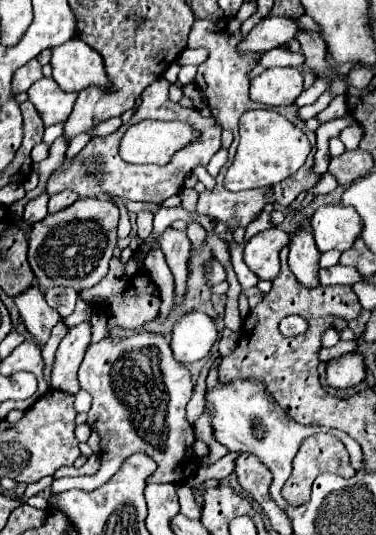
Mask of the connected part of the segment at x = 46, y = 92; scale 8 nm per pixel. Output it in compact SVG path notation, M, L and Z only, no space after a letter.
M42 78L28 90L28 100L40 112L44 126L64 122L72 112L76 96L78 92L62 92L62 88L54 84L54 78Z

